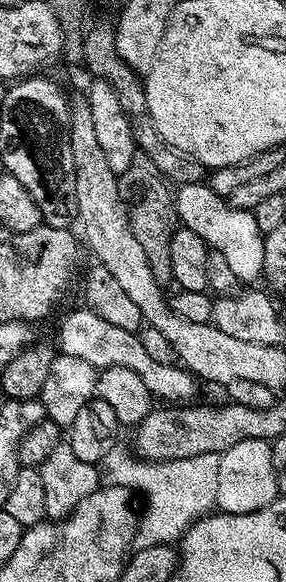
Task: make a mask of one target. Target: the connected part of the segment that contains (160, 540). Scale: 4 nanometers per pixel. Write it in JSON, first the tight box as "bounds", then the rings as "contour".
{"bounds":[106,450,221,548],"contour":[[[117,450],[108,457],[106,467],[108,467],[109,481],[123,488],[131,488],[133,493],[144,495],[144,500],[148,505],[144,512],[139,513],[136,525],[136,548],[146,546],[158,546],[159,544],[175,545],[180,537],[184,535],[187,528],[195,520],[200,520],[209,515],[216,508],[218,498],[218,466],[220,465],[221,453],[198,454],[194,458],[182,458],[181,460],[171,460],[170,462],[154,462],[153,460],[142,460],[131,451],[123,452]]]}

